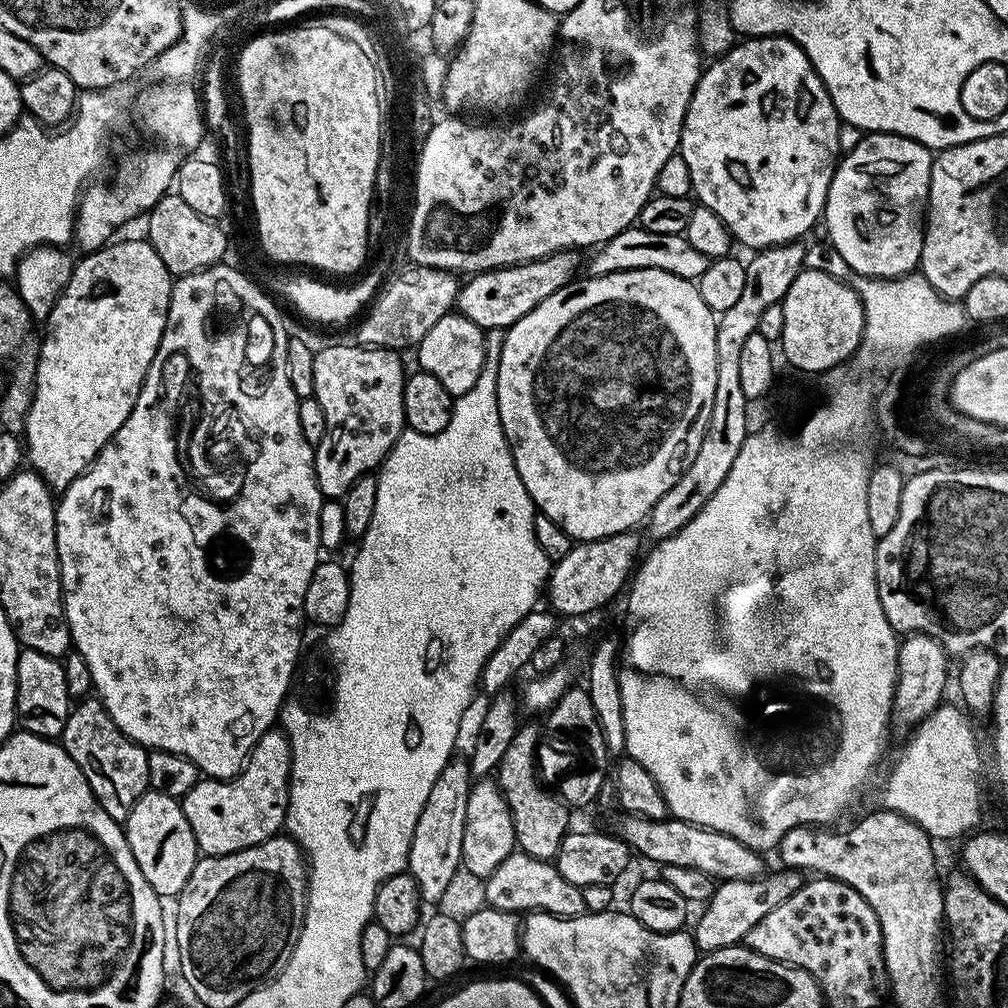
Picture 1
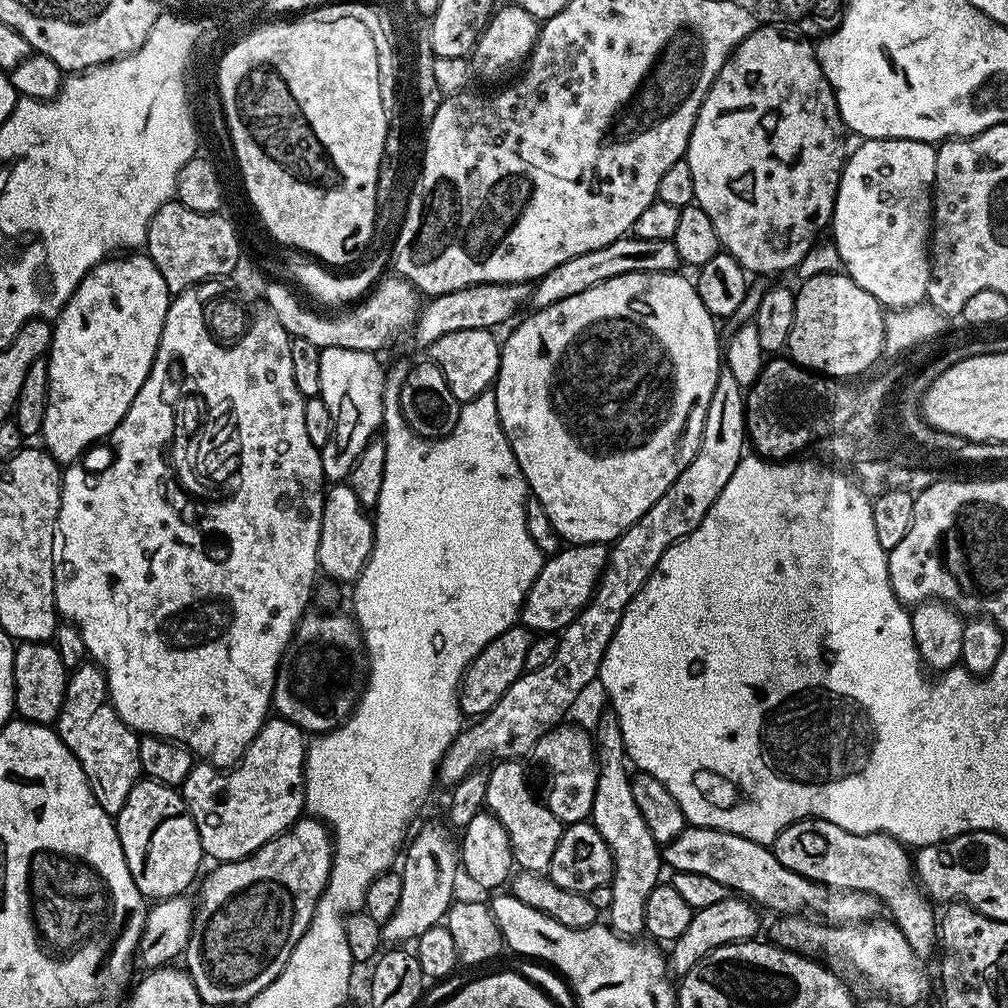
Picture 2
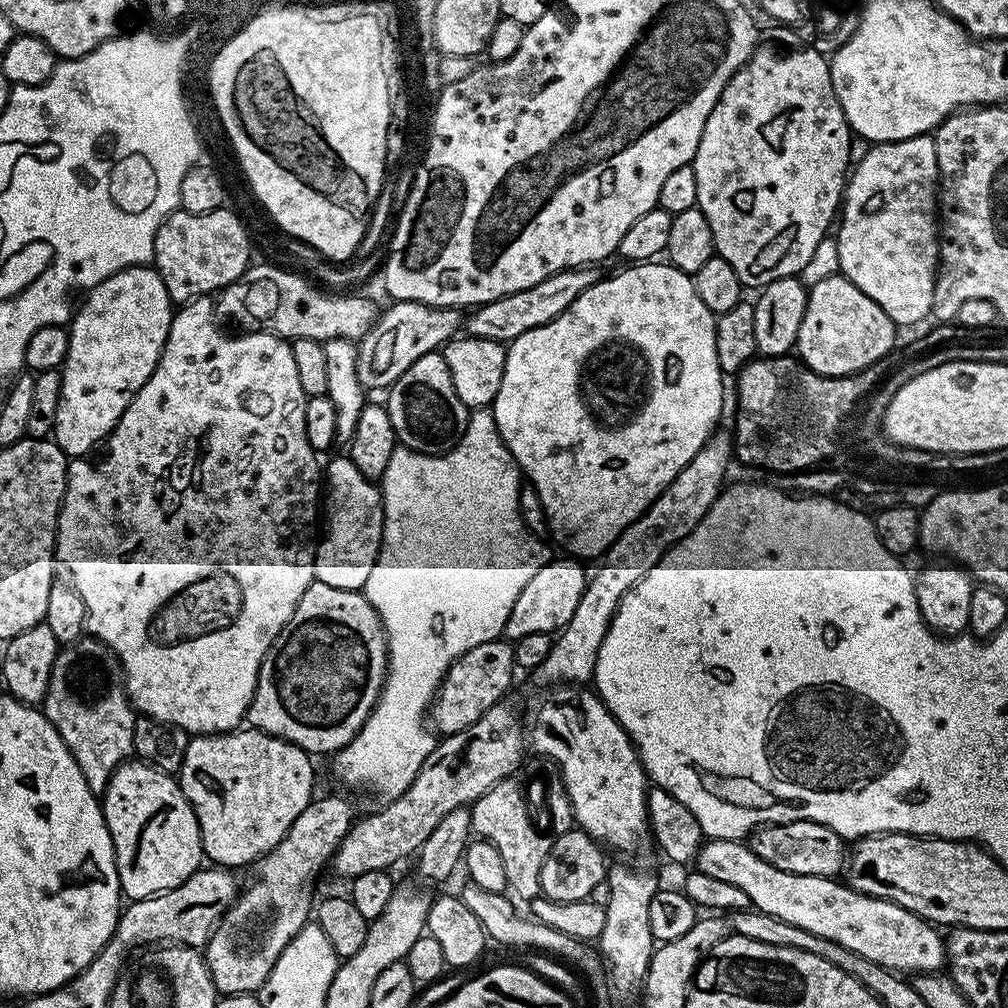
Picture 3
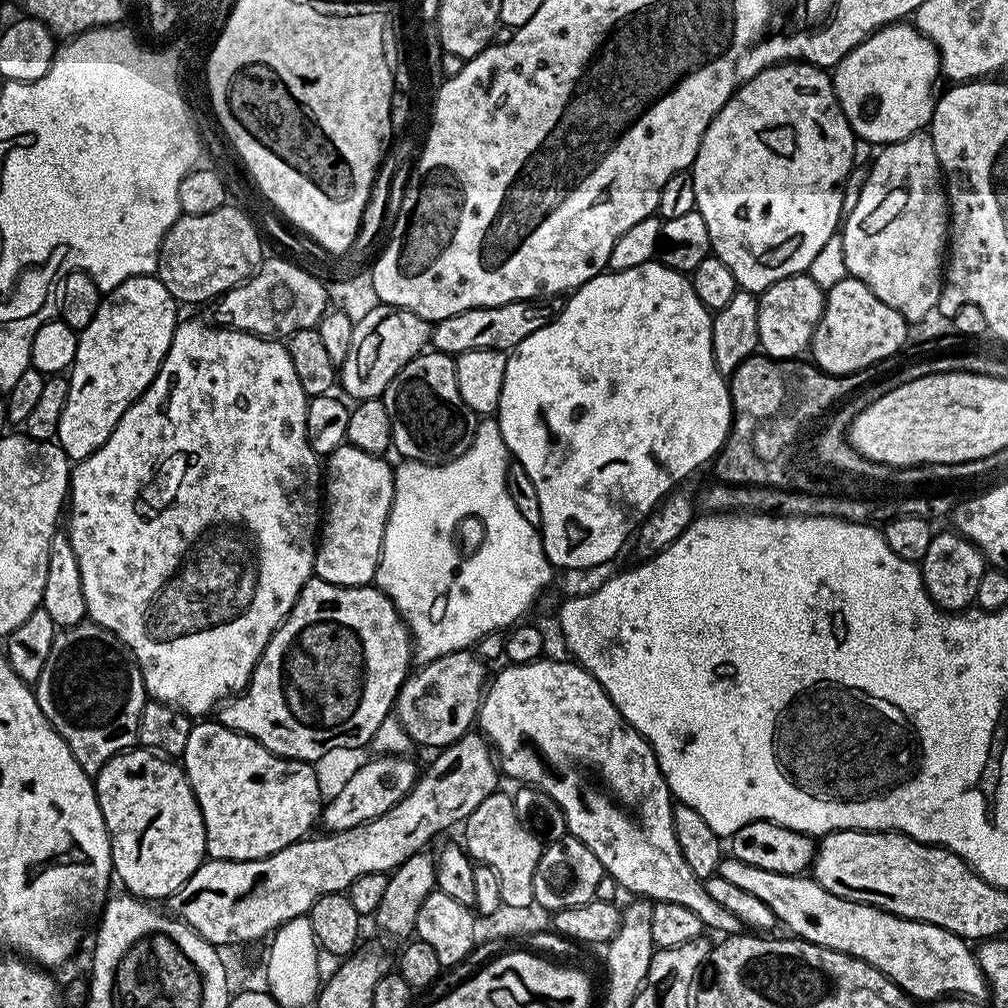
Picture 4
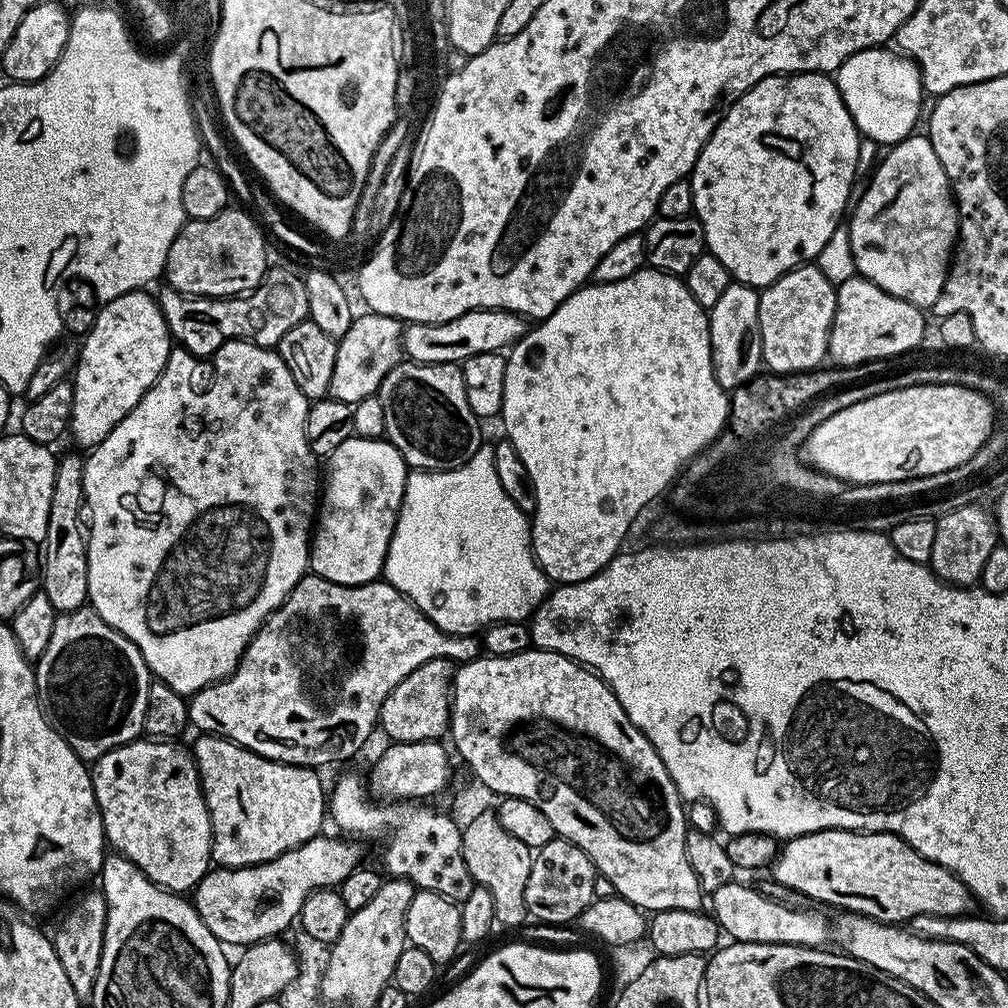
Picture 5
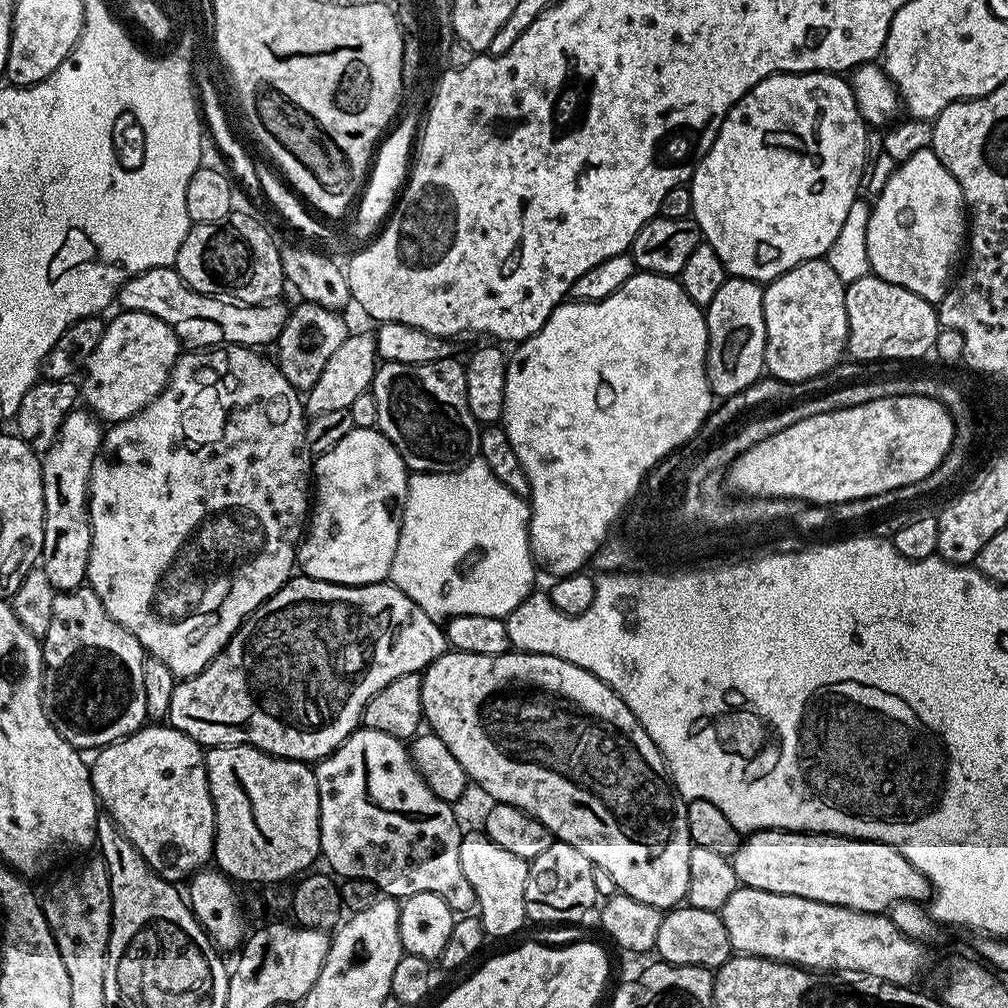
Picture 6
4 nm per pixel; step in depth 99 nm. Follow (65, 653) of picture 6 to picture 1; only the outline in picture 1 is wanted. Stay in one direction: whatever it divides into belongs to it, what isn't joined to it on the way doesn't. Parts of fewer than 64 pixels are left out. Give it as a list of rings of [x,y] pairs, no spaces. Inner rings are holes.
[[[84,698],[77,704],[80,705],[77,708],[75,705],[68,713],[62,737],[64,749],[70,758],[74,758],[78,770],[86,774],[86,782],[90,782],[90,790],[102,810],[106,810],[110,818],[123,822],[127,820],[130,810],[134,810],[134,802],[149,791],[150,770],[146,766],[149,749],[122,734],[98,698]]]

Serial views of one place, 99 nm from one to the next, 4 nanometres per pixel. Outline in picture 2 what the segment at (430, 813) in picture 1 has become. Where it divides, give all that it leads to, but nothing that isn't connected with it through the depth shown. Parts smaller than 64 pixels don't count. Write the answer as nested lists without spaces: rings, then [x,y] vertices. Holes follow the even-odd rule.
[[[447,823],[428,824],[416,837],[407,841],[402,852],[404,868],[402,878],[402,898],[398,901],[398,910],[382,925],[382,936],[389,945],[400,946],[408,940],[426,934],[433,926],[447,917],[454,903],[455,878],[461,871],[458,840],[453,829]]]

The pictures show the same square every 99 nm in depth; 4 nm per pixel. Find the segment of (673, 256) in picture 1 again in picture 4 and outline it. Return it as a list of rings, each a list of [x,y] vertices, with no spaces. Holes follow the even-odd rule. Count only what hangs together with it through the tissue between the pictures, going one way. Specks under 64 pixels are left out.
[[[512,300],[508,304],[486,306],[462,310],[462,314],[454,314],[450,318],[442,318],[432,324],[431,347],[447,356],[458,357],[466,350],[498,350],[508,352],[522,342],[522,338],[530,338],[534,330],[548,323],[550,312],[546,309],[536,309],[536,300]]]

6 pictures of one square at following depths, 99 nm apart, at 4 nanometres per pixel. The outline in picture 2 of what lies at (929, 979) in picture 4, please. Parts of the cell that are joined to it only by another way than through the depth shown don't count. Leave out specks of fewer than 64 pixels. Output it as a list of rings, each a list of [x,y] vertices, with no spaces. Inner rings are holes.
[[[686,826],[682,834],[674,838],[674,842],[663,845],[662,860],[667,867],[669,864],[672,872],[706,874],[706,878],[714,878],[714,882],[722,882],[722,886],[755,902],[761,909],[773,908],[774,911],[780,912],[776,914],[811,914],[829,924],[862,924],[879,917],[882,912],[880,901],[869,892],[846,892],[839,888],[828,888],[824,884],[813,884],[802,874],[794,874],[794,870],[782,866],[782,862],[778,862],[776,853],[771,847],[750,842],[750,838],[742,838],[738,834],[730,834],[722,830]]]

